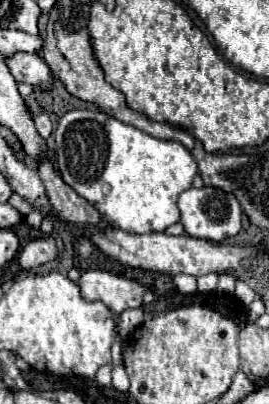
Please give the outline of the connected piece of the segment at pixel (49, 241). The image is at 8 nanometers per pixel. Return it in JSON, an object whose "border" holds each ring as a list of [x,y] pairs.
{"border":[[[47,235],[43,239],[35,239],[27,243],[19,255],[19,263],[23,269],[31,269],[49,261],[55,261],[57,257],[59,257],[59,249],[57,249],[55,237]]]}

